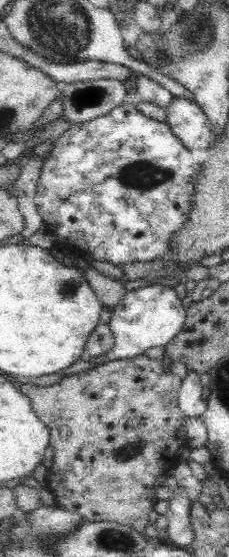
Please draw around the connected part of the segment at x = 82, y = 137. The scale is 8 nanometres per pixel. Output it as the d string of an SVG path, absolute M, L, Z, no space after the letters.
M122 103L106 116L94 118L89 122L70 125L69 130L59 136L51 151L40 164L40 178L38 178L36 206L45 224L56 236L56 241L64 247L86 250L91 260L109 262L110 264L123 266L130 262L149 262L150 260L166 259L171 252L171 238L187 223L191 214L191 203L196 198L196 178L199 164L194 159L193 152L189 151L180 139L171 132L166 122L158 122L152 118L146 118L134 104Z

